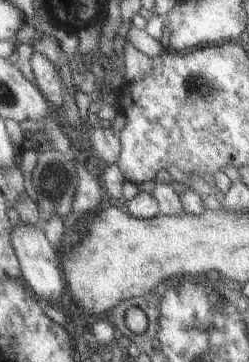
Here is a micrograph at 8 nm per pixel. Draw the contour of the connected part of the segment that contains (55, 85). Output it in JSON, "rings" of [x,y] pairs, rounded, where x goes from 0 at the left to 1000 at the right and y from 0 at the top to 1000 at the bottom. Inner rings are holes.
{"rings":[[[137,144],[120,155],[112,177],[120,177],[157,254],[217,293],[245,293],[253,271],[269,262],[253,260],[253,229],[225,204],[221,182],[209,182],[177,152]]]}

